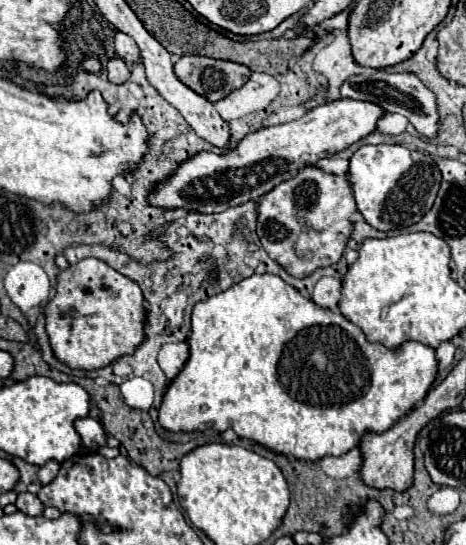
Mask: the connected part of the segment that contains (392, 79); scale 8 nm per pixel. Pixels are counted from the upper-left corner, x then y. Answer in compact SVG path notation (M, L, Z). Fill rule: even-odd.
M376 70L372 74L358 74L358 76L350 76L340 86L340 92L342 92L342 98L354 98L354 100L378 104L388 114L404 114L408 118L408 122L418 130L418 134L422 134L426 138L438 136L440 114L438 114L436 96L420 82L420 78L416 74L410 74L410 72L390 74L386 70Z

